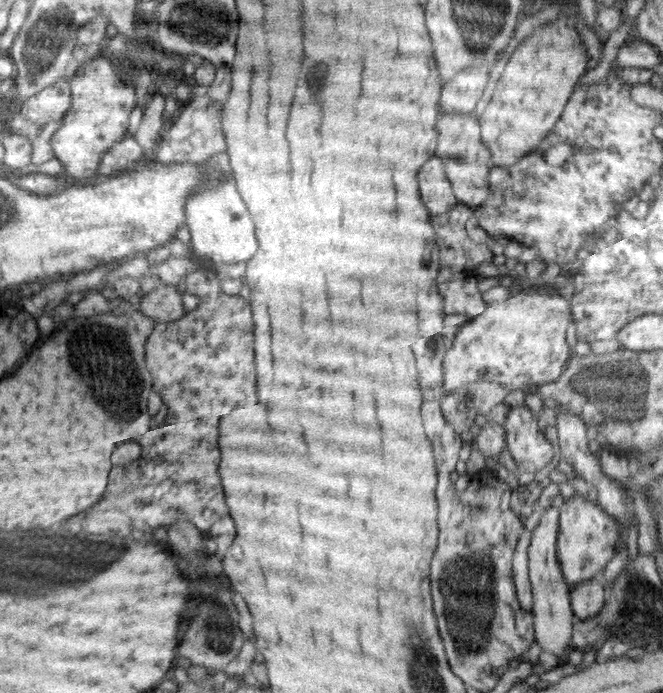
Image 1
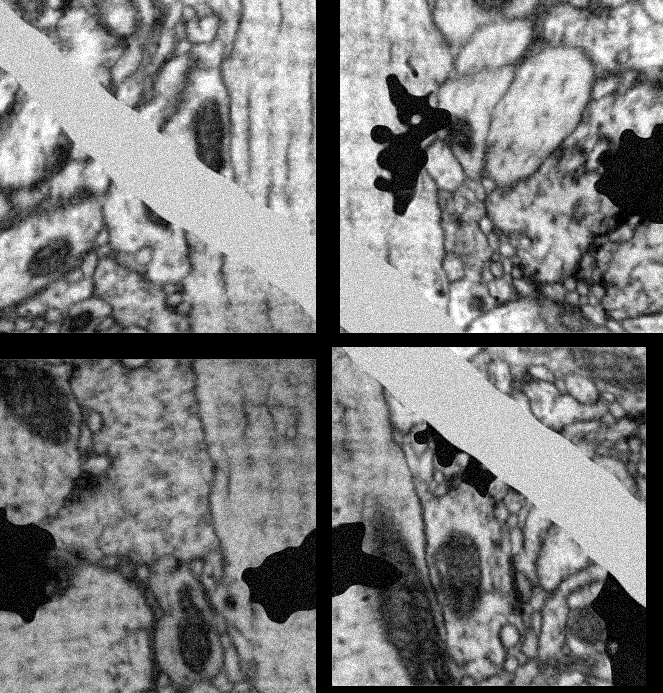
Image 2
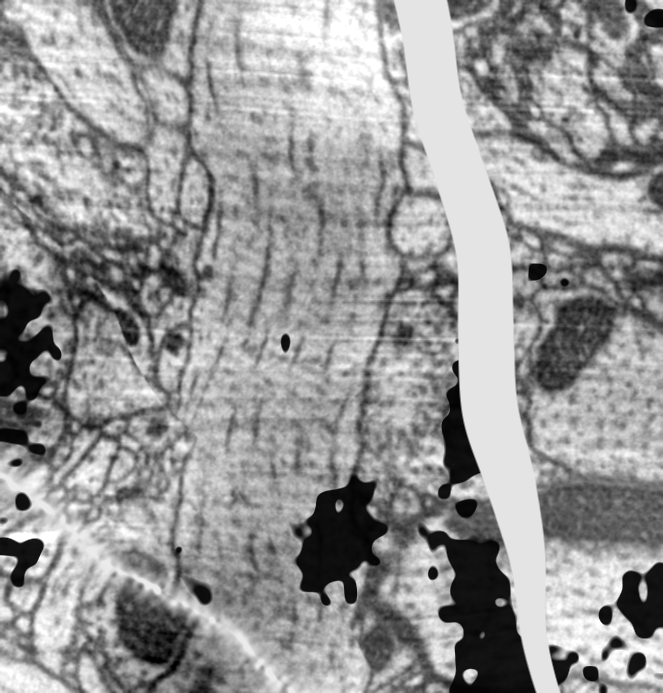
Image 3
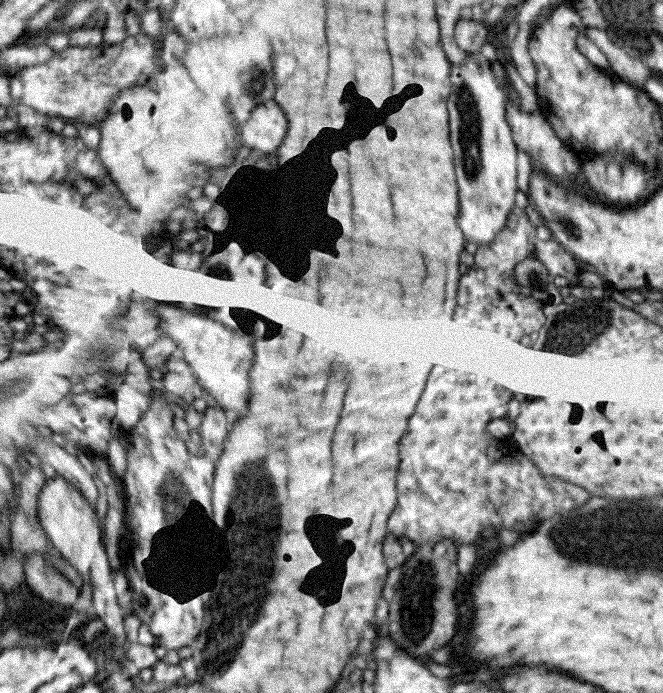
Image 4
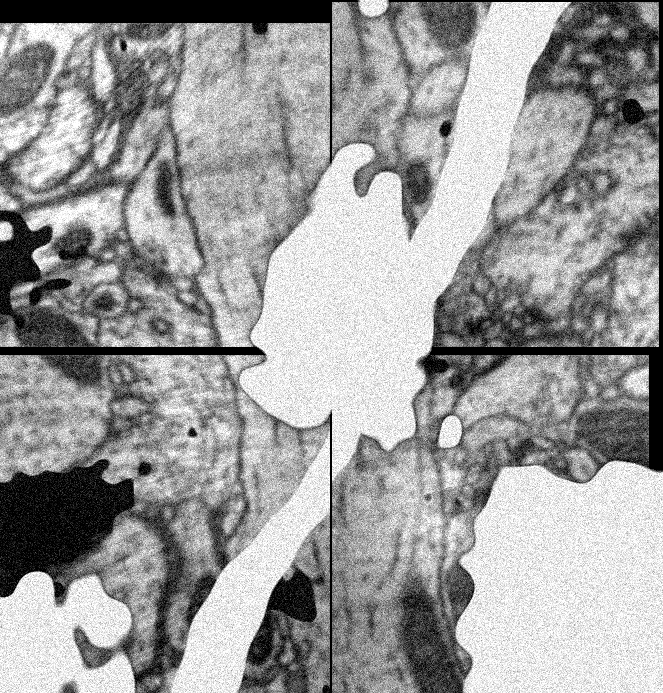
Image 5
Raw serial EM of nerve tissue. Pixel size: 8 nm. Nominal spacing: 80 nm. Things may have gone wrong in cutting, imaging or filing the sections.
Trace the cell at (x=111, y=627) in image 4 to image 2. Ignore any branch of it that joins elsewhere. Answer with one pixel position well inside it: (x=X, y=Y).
(x=553, y=617)

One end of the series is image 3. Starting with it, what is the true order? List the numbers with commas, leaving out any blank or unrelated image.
3, 1, 5, 2, 4

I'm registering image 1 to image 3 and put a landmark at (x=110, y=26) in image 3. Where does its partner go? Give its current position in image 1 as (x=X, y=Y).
(x=511, y=39)

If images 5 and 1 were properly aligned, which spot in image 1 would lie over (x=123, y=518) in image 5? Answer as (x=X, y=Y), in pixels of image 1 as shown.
(x=123, y=548)

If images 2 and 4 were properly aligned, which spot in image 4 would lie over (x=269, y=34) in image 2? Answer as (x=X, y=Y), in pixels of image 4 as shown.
(x=411, y=29)

